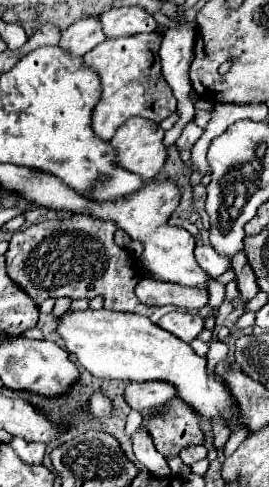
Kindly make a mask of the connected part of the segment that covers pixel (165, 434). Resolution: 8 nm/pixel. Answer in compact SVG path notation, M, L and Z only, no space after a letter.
M180 397L168 401L166 405L168 405L168 413L164 417L154 417L148 423L148 433L154 439L158 453L162 453L164 459L170 459L170 457L176 457L182 449L186 449L190 445L204 445L204 433L198 423L200 415L196 415L196 411L190 405L180 401Z

